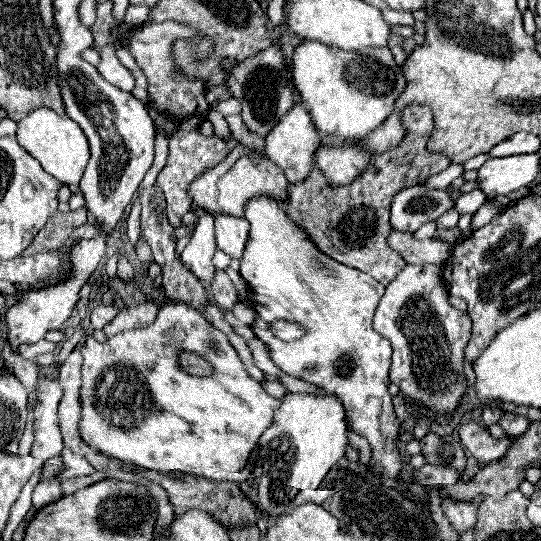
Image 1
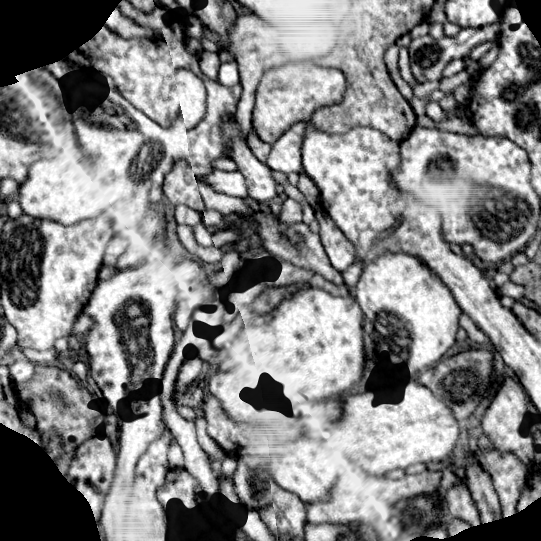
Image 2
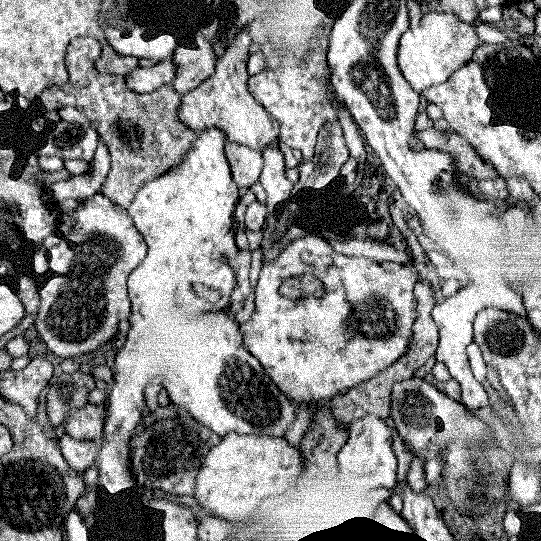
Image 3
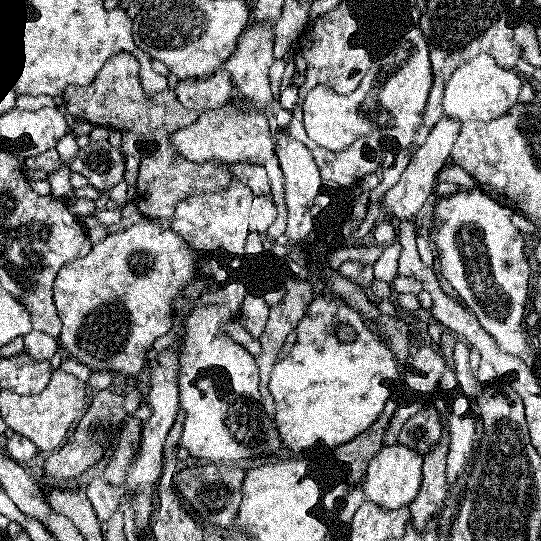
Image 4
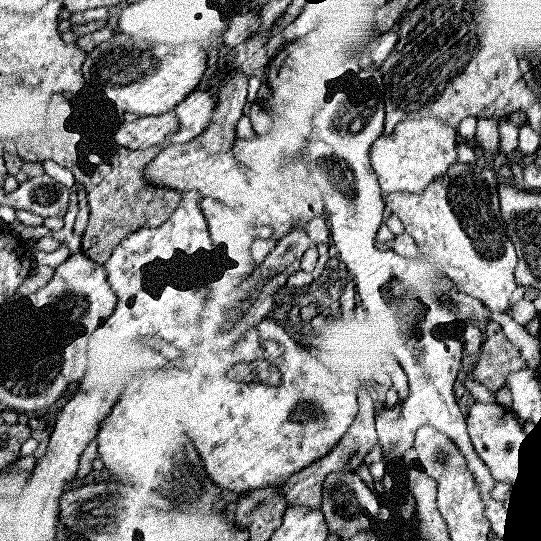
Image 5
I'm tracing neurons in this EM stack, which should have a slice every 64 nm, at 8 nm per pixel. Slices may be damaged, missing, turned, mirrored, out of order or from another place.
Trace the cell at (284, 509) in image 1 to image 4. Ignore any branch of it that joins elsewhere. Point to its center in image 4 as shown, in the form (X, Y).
(218, 415)

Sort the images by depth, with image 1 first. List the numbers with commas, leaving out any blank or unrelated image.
1, 3, 5, 2, 4

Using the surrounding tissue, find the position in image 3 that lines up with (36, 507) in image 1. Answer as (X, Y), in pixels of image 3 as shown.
(482, 411)

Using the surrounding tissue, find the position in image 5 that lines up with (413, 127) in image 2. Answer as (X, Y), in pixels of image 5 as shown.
(89, 256)

